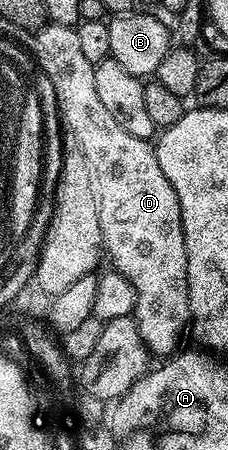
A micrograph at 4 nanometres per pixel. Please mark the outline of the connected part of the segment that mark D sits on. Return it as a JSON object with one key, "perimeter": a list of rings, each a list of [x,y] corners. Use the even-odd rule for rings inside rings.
{"perimeter":[[[48,22],[34,33],[33,39],[34,61],[52,82],[62,123],[77,142],[77,146],[81,146],[85,162],[89,162],[89,170],[93,170],[103,246],[109,260],[111,256],[115,263],[112,264],[114,271],[120,272],[135,287],[138,302],[133,315],[135,323],[139,325],[139,333],[152,353],[157,352],[163,356],[161,358],[170,357],[180,347],[179,339],[182,338],[183,331],[188,331],[191,319],[187,297],[185,234],[181,226],[181,206],[177,202],[177,194],[173,186],[169,186],[169,178],[165,178],[157,162],[152,141],[133,138],[133,134],[129,134],[129,130],[125,130],[125,126],[121,126],[121,122],[117,122],[117,118],[113,118],[113,114],[105,110],[101,97],[97,94],[97,82],[93,79],[95,65],[89,62],[89,58],[85,58],[75,29]]]}

